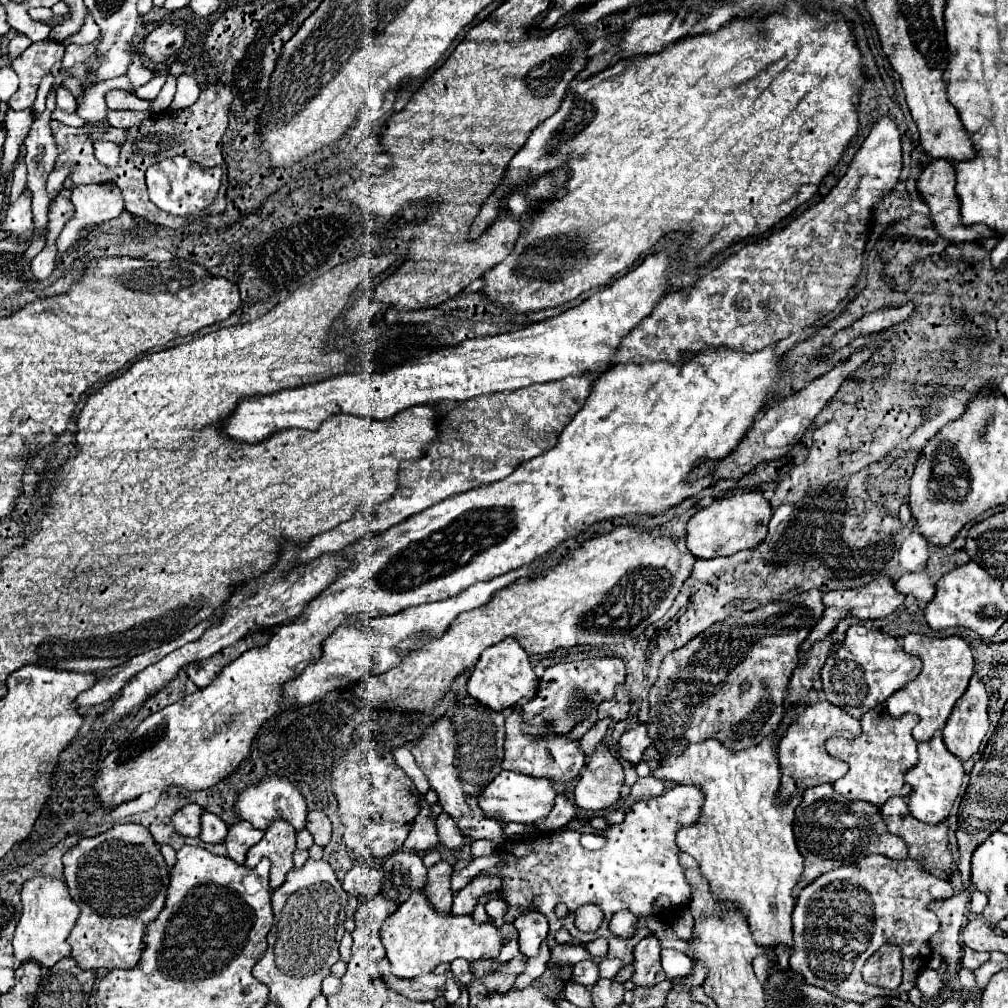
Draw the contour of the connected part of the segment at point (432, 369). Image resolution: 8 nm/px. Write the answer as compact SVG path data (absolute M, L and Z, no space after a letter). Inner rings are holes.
M665 252L651 254L637 268L629 270L625 276L617 278L607 288L595 292L593 296L589 296L575 308L565 310L563 314L559 314L555 318L525 326L517 332L505 332L505 334L465 340L453 348L441 348L427 356L407 360L405 364L395 366L391 370L374 371L371 374L369 372L339 374L339 376L331 376L329 380L311 382L311 384L297 386L297 388L285 388L275 394L243 398L237 402L233 416L229 416L221 424L221 430L231 440L259 444L259 442L271 438L273 434L277 434L281 430L289 430L289 428L319 430L319 426L333 414L353 414L353 416L365 416L365 418L373 418L373 420L385 420L385 418L393 418L399 410L419 406L419 404L439 404L445 400L469 400L469 398L481 396L481 394L517 390L517 388L525 388L525 386L537 384L537 382L553 382L553 380L561 380L565 376L581 376L581 374L593 374L593 372L607 370L609 358L617 352L621 338L627 336L629 330L633 326L637 326L645 316L649 316L653 306L665 294L667 270L669 270L667 254Z

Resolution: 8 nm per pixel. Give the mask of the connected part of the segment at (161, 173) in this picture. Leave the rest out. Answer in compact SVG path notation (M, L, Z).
M185 156L167 158L163 162L149 166L147 170L147 188L149 188L151 202L165 212L176 216L197 214L203 208L207 208L215 200L219 184L221 184L221 168L203 170L199 164L191 162Z

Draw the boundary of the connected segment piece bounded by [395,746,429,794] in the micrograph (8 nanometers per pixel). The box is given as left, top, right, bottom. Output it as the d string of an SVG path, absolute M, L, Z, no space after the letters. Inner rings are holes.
M405 746L397 748L397 752L395 752L395 762L397 762L397 766L403 768L403 772L413 780L415 788L417 788L421 794L427 794L429 782L427 782L425 774L421 772L421 768L415 764L415 758L413 758L413 754L409 752L409 748L405 748Z

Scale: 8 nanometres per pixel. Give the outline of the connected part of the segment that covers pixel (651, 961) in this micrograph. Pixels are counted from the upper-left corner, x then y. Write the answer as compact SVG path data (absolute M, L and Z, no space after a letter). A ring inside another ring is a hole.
M655 936L645 938L635 948L635 960L633 960L633 976L631 982L635 986L655 986L661 980L667 980L661 962L659 962L659 940Z

